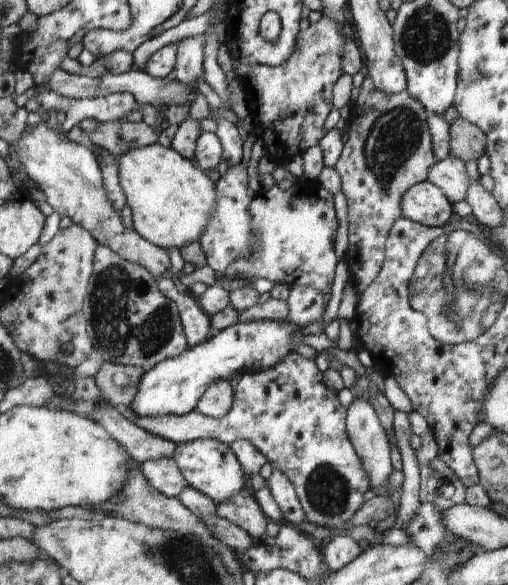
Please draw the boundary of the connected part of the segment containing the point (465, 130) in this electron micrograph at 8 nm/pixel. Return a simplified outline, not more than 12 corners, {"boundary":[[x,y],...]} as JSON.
{"boundary":[[458,117],[450,129],[450,154],[464,162],[484,155],[486,135]]}

